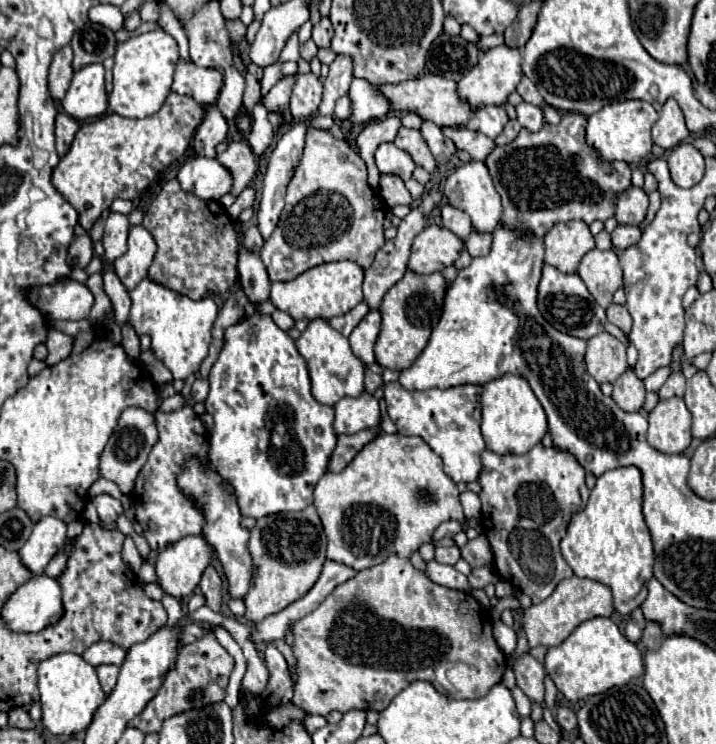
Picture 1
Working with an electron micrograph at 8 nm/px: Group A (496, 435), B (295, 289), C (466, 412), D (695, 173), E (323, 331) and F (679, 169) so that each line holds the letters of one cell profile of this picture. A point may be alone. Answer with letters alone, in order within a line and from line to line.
A
B
C
D F
E

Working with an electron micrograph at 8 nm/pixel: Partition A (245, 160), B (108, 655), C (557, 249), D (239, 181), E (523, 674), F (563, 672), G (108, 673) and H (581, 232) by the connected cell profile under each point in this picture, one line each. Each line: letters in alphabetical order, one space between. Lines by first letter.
A D
B
C H
E
F
G

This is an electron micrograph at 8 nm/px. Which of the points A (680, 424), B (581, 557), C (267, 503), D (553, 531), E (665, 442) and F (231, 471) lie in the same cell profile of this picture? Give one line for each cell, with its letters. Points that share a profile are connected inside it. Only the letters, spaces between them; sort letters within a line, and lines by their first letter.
A E
B
C F
D

